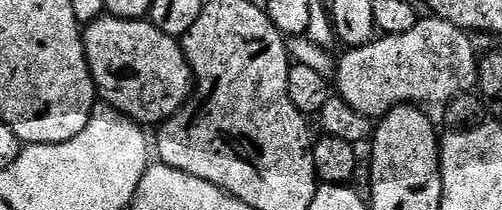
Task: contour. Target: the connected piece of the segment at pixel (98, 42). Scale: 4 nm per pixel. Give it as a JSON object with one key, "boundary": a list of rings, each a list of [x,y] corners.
{"boundary":[[[103,18],[94,20],[89,27],[87,24],[82,31],[84,51],[88,55],[88,68],[96,81],[99,98],[107,106],[116,108],[141,125],[149,125],[148,123],[160,125],[166,119],[179,116],[180,106],[187,101],[188,94],[192,91],[192,79],[194,80],[192,65],[184,54],[183,46],[151,21]]]}

